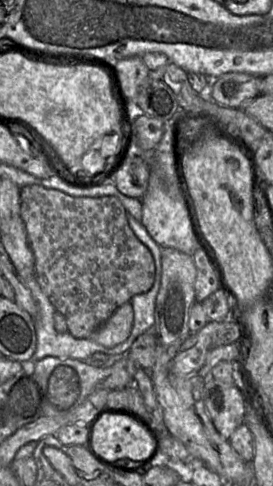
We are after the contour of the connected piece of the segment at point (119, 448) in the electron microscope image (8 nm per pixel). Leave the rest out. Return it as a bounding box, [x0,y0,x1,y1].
[92,413,158,460]

